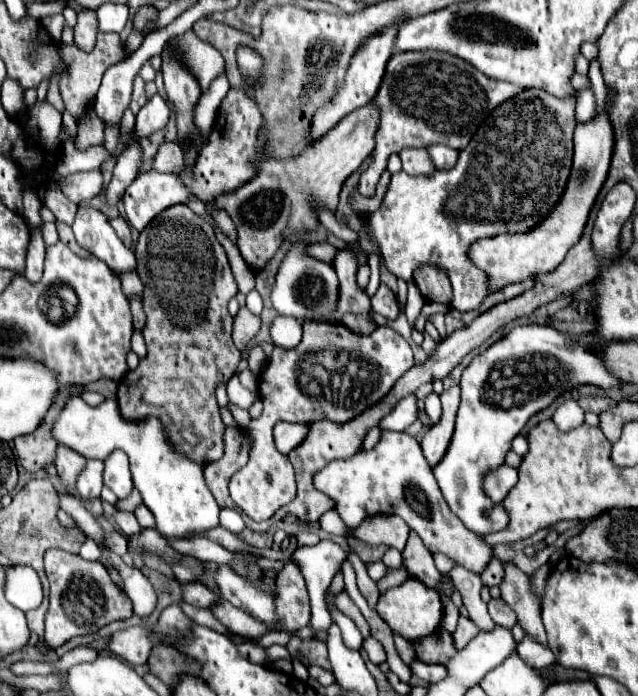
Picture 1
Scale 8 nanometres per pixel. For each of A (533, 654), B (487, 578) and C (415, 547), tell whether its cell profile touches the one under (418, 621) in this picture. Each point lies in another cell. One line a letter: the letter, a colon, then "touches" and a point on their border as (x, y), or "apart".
A: apart
B: apart
C: touches (421, 581)

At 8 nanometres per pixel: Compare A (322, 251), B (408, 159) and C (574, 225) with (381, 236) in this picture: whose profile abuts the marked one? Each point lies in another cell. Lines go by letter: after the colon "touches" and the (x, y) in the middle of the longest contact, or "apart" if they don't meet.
A: apart
B: touches (417, 175)
C: touches (524, 231)

